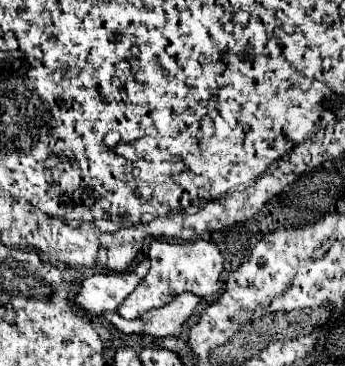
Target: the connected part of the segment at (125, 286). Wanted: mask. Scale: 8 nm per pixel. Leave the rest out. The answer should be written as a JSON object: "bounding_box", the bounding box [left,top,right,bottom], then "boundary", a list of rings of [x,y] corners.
{"bounding_box":[74,259,150,315],"boundary":[[[142,259],[136,267],[124,273],[98,273],[86,277],[74,303],[92,315],[102,315],[102,311],[116,311],[118,303],[134,291],[134,287],[144,279],[150,269],[150,261]]]}

